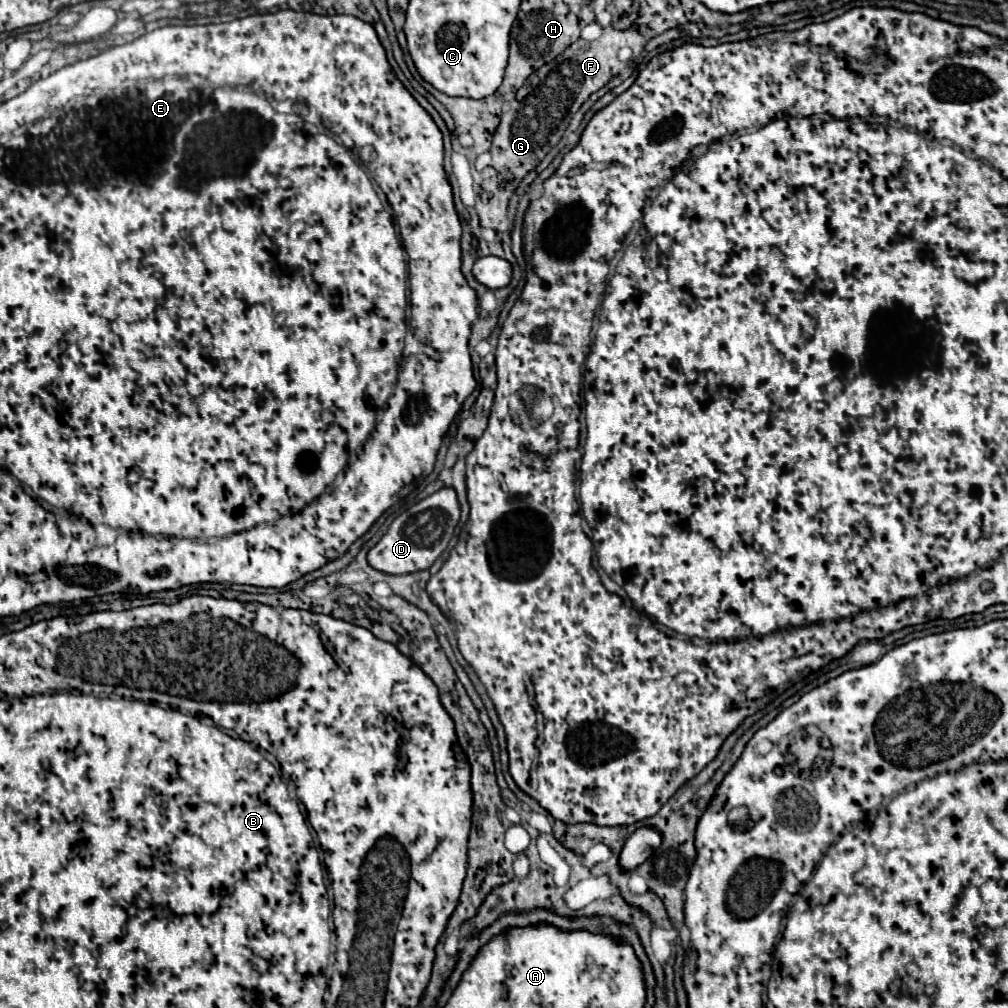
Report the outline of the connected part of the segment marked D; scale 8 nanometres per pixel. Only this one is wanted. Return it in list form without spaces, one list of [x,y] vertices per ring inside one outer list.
[[[442,487],[440,491],[422,499],[420,503],[416,503],[414,507],[410,507],[408,511],[404,511],[392,521],[388,533],[380,539],[380,543],[374,549],[370,549],[368,563],[374,569],[390,573],[390,575],[402,575],[402,573],[428,569],[440,557],[440,553],[448,547],[458,521],[460,521],[458,495],[452,487]]]

